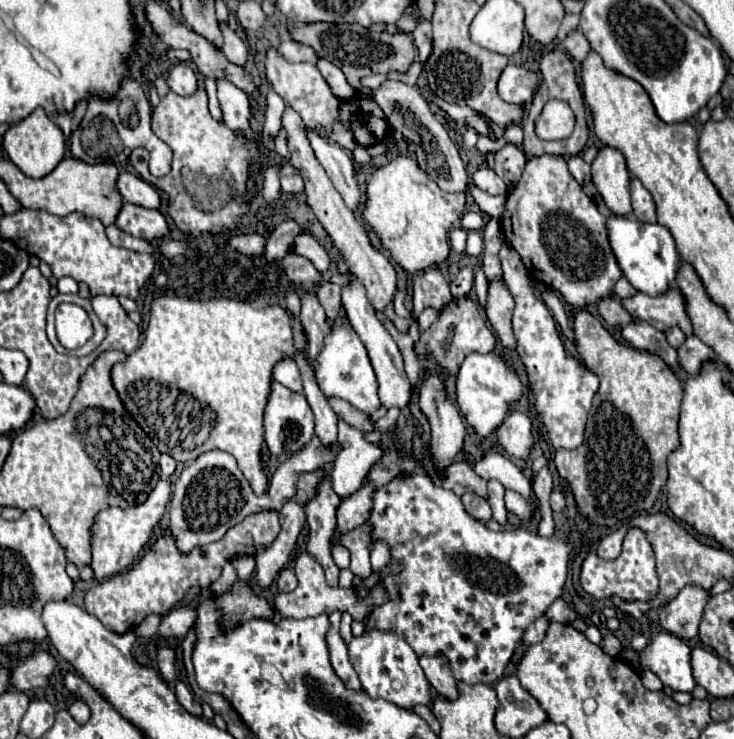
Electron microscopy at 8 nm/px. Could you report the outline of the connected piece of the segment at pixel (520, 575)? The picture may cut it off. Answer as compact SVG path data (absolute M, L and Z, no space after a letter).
M422 471L398 475L390 483L378 487L372 493L372 503L372 511L366 519L366 525L370 527L370 549L374 549L378 541L384 541L390 549L392 561L402 569L382 579L388 597L376 607L372 617L368 617L366 631L380 629L398 633L408 641L418 657L444 655L450 661L456 681L466 685L496 683L502 677L524 629L542 617L562 595L568 553L574 547L568 541L568 535L554 533L546 539L526 529L494 533L464 511L458 495L434 485L434 481Z

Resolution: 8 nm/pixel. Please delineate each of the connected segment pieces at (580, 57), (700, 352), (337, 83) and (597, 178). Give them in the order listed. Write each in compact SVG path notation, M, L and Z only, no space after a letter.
M574 31L564 39L564 49L572 57L574 63L582 63L590 53L590 43L586 41L586 37L580 31Z
M696 335L686 337L684 345L680 345L680 349L678 349L678 357L680 357L682 369L690 377L698 375L706 361L716 361L716 353L706 343L702 343Z
M320 59L320 61L316 63L316 67L318 67L318 71L324 75L324 79L326 79L328 85L332 87L332 91L334 91L340 99L348 99L348 95L352 95L352 87L348 85L344 73L342 73L336 65L332 65L330 61Z
M600 147L594 163L592 163L592 181L598 193L604 197L606 205L616 215L632 213L630 207L630 175L626 167L624 155L614 147Z

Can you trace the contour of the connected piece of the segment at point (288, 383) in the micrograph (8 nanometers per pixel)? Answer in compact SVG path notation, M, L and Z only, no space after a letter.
M282 359L274 371L272 371L274 381L282 383L284 387L288 387L294 393L302 393L302 377L298 371L298 365L294 359Z

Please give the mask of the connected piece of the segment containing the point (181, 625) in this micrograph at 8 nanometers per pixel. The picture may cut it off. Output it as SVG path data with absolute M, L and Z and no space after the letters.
M186 605L186 607L172 609L168 615L164 615L164 619L160 623L160 629L158 629L158 635L162 637L160 641L184 637L192 629L192 625L196 623L196 617L198 617L196 607Z

